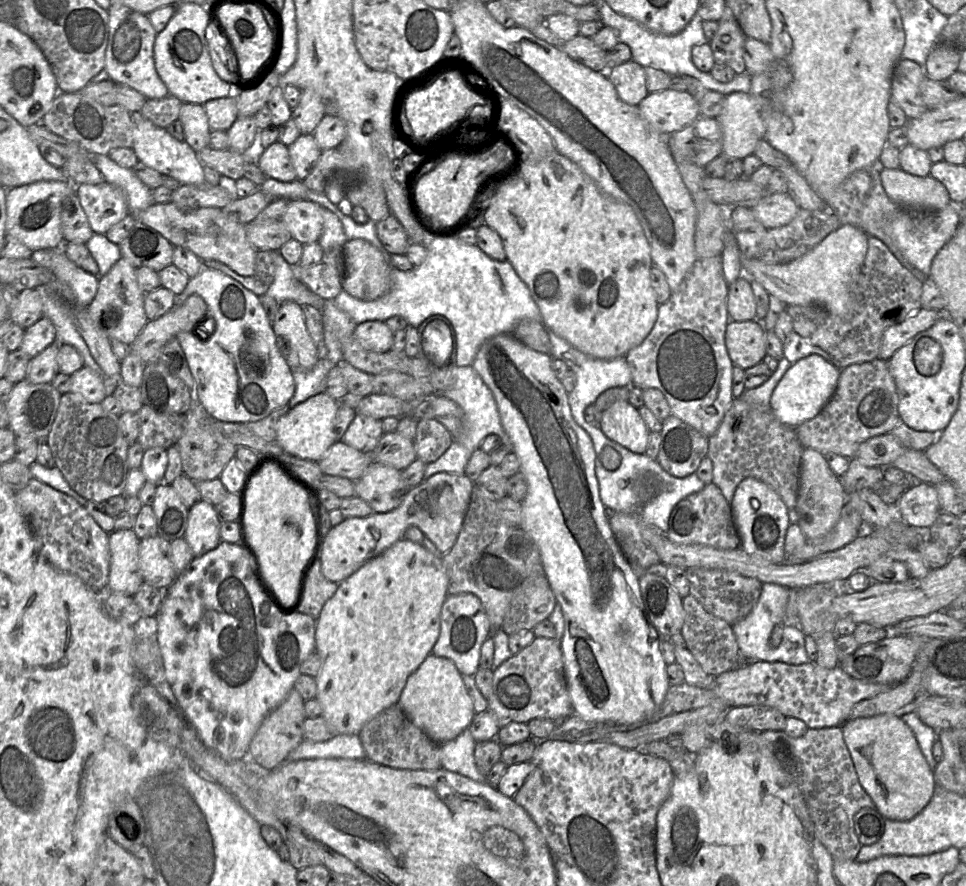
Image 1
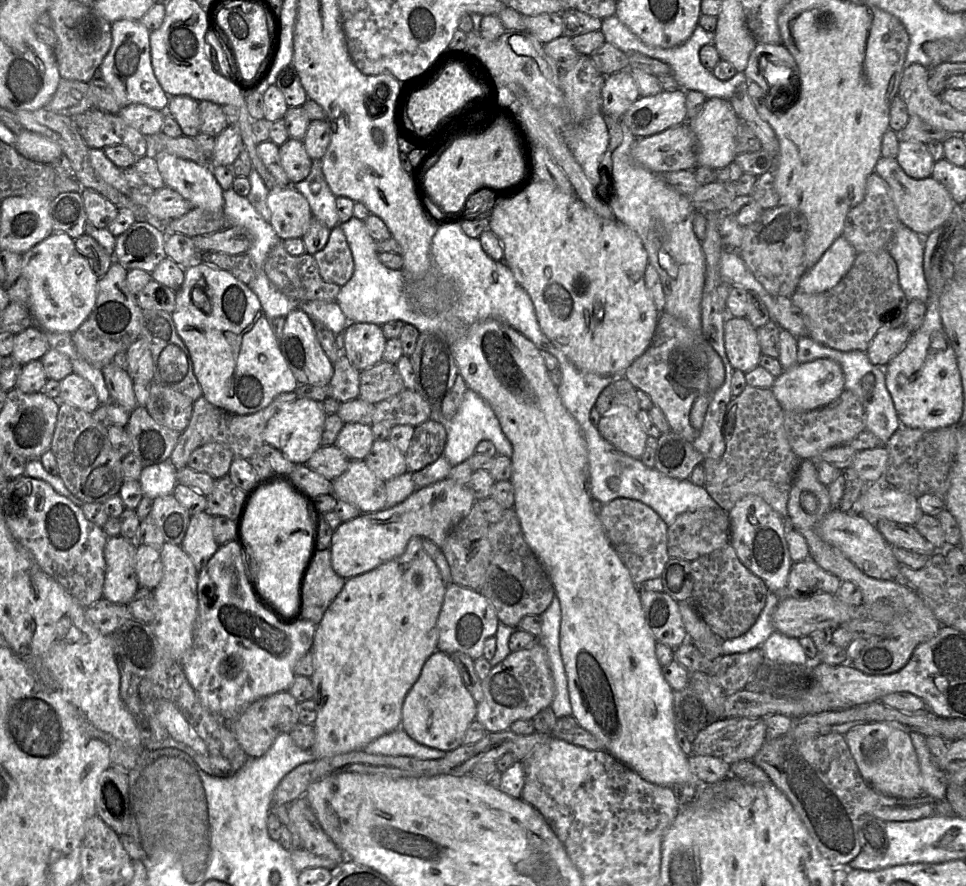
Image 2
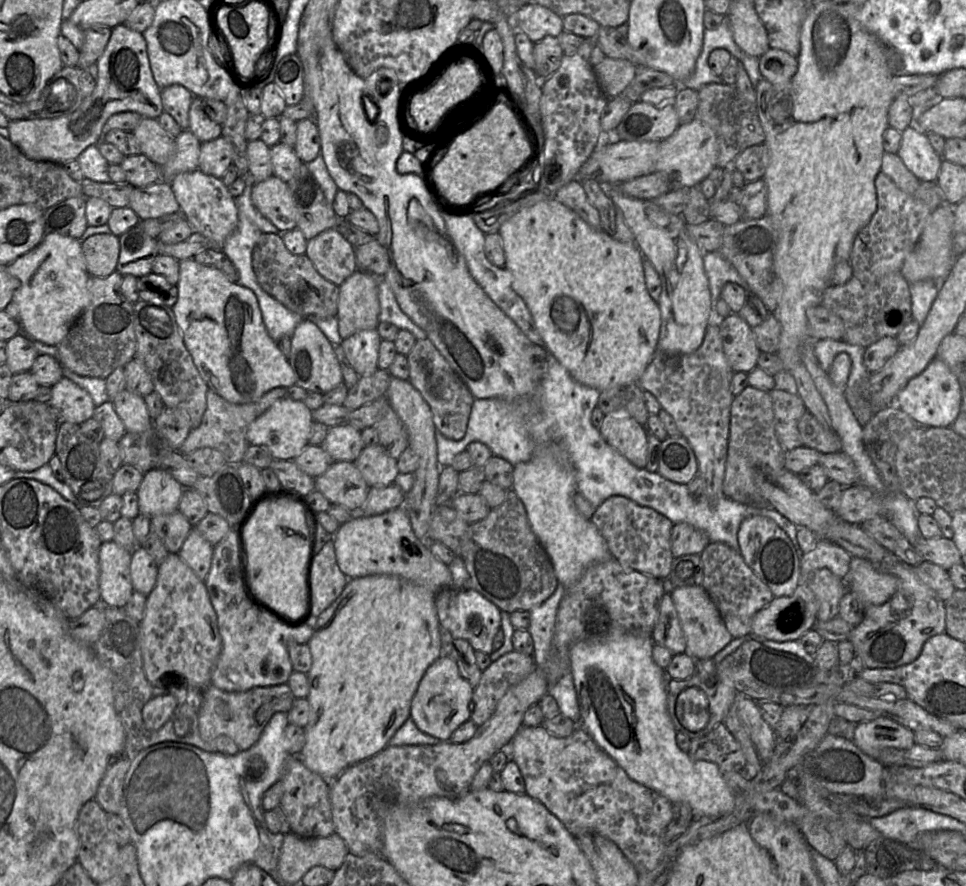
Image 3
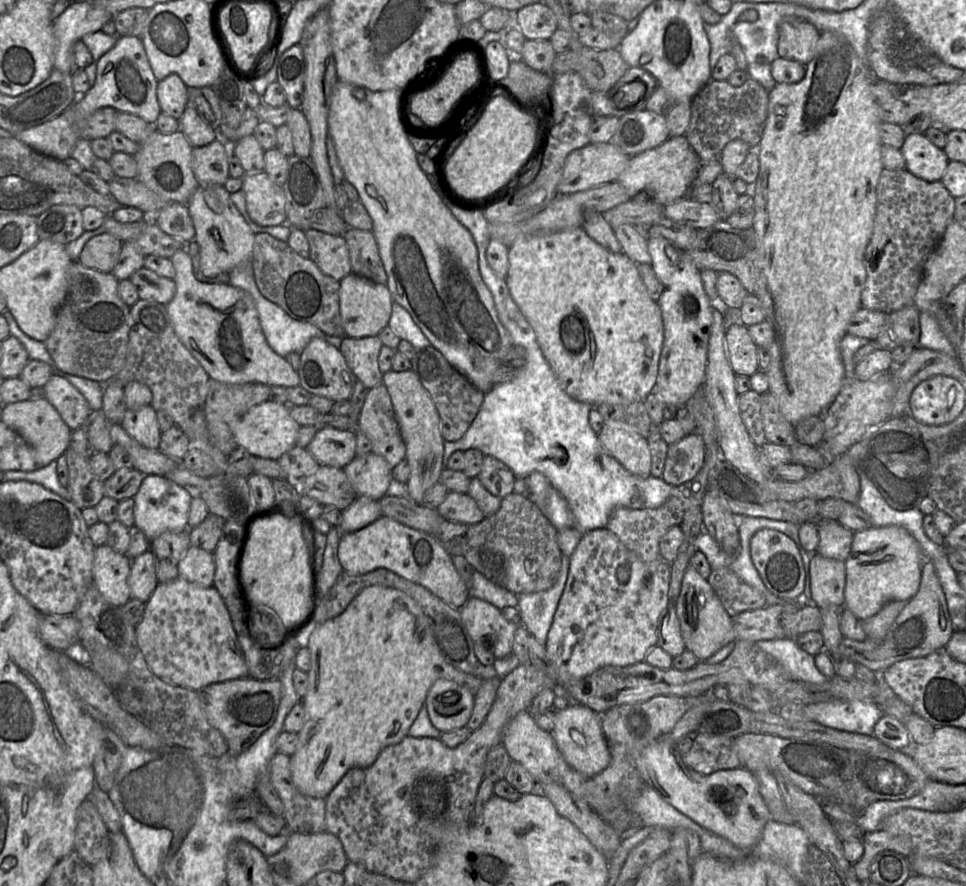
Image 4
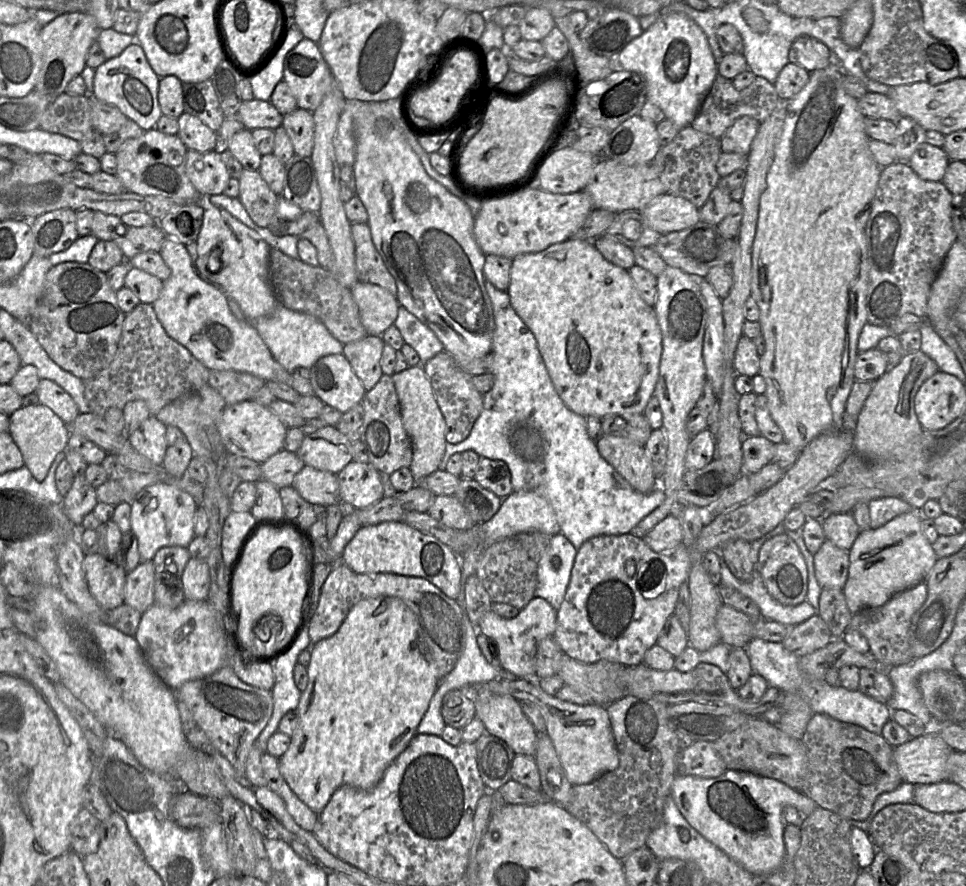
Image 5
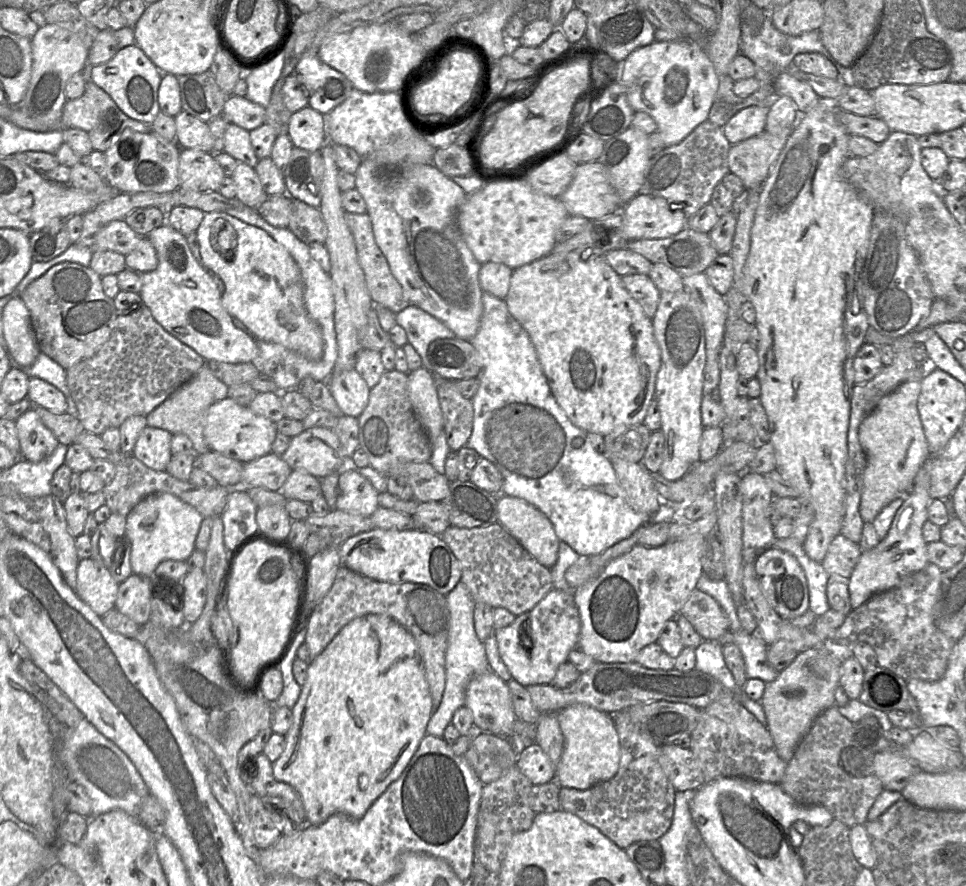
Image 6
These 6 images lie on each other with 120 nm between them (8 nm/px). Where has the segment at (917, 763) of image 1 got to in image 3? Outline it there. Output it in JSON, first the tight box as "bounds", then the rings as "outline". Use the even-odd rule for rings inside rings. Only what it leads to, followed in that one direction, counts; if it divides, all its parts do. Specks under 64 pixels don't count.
{"bounds":[852,717,916,757],"outline":[[[888,717],[857,723],[852,740],[870,757],[885,747],[908,749],[916,743],[911,729]]]}

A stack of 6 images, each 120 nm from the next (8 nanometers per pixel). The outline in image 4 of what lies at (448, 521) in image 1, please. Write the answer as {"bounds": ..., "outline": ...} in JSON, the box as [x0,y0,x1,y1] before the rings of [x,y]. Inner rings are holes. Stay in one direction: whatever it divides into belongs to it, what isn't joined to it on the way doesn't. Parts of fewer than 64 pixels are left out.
{"bounds":[337,516,470,609],"outline":[[[380,516],[354,532],[341,533],[337,557],[342,569],[350,575],[361,575],[385,568],[424,586],[454,608],[460,609],[470,597],[469,584],[461,578],[450,554],[433,535],[410,528],[386,516]]]}

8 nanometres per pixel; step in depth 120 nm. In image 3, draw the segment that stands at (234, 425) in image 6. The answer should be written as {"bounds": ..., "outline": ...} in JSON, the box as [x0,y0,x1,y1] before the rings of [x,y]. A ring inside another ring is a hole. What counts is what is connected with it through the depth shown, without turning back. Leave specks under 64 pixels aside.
{"bounds":[246,398,312,460],"outline":[[[290,398],[275,401],[248,427],[246,438],[250,445],[265,447],[273,459],[293,460],[309,444],[312,411],[303,403]]]}

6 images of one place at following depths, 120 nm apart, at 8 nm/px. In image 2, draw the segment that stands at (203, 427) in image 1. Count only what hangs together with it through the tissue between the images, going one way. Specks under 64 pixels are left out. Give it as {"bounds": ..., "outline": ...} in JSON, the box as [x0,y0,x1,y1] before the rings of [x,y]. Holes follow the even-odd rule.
{"bounds":[187,442,232,479],"outline":[[[212,442],[196,448],[189,456],[187,467],[219,479],[228,474],[232,452],[220,443]]]}

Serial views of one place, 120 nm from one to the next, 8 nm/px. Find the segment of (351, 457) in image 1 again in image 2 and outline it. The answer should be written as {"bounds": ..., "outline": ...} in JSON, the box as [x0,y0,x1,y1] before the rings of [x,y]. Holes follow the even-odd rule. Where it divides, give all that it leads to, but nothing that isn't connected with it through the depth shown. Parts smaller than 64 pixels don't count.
{"bounds":[305,445,350,481],"outline":[[[322,445],[305,465],[332,481],[347,470],[350,462],[350,458],[337,446]]]}

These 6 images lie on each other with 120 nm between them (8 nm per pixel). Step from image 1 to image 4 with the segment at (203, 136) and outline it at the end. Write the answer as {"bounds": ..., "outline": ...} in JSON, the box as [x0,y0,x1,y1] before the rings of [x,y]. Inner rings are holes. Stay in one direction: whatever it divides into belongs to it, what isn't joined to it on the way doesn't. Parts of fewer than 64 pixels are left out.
{"bounds":[157,74,188,120],"outline":[[[177,74],[158,82],[157,98],[161,111],[179,120],[187,107],[188,87]]]}

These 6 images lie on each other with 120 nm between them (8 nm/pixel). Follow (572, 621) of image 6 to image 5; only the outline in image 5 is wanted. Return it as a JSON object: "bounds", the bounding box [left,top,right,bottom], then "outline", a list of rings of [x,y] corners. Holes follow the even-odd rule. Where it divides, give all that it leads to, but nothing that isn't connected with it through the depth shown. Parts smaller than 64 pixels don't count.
{"bounds":[477,597,558,679],"outline":[[[534,597],[514,618],[502,618],[493,610],[488,611],[480,619],[477,630],[490,638],[490,649],[498,657],[504,669],[518,678],[533,679],[538,642],[553,637],[557,615],[558,611],[548,601]]]}

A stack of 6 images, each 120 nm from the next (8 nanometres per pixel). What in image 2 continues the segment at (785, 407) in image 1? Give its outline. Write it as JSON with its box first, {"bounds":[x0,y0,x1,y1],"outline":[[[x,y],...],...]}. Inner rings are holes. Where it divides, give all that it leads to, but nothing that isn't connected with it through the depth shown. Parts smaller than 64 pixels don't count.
{"bounds":[771,358,845,412],"outline":[[[827,358],[798,363],[784,370],[776,378],[771,390],[784,411],[806,412],[822,408],[834,402],[845,390],[845,379],[841,366]]]}

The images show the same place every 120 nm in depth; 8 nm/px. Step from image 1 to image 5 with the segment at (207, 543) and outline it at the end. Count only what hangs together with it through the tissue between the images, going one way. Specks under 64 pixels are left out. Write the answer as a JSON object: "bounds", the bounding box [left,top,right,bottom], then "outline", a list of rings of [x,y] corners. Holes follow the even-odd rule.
{"bounds":[181,558,210,600],"outline":[[[190,558],[184,568],[181,582],[186,600],[206,600],[210,588],[210,574],[207,561]]]}

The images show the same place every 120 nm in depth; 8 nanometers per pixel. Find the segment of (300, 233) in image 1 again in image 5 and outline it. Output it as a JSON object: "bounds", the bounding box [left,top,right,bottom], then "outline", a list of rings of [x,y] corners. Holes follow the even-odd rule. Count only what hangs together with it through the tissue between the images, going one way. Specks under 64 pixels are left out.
{"bounds":[238,169,280,227],"outline":[[[243,169],[238,180],[238,198],[250,218],[258,226],[268,227],[280,195],[269,188],[258,170]]]}

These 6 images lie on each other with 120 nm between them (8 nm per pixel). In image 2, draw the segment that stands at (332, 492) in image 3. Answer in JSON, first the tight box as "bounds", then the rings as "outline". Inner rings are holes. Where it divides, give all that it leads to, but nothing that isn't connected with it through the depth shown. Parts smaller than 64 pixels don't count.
{"bounds":[332,460,386,513],"outline":[[[351,460],[347,470],[332,480],[333,495],[356,506],[361,513],[386,507],[385,482],[378,478],[364,460]]]}

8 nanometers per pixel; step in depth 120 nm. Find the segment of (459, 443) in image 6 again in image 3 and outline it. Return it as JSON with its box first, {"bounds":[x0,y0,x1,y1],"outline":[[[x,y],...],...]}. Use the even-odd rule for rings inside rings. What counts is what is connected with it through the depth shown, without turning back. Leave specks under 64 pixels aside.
{"bounds":[407,338,475,439],"outline":[[[428,338],[417,340],[407,359],[410,369],[409,381],[429,405],[436,429],[449,439],[462,439],[475,399],[464,381]]]}

